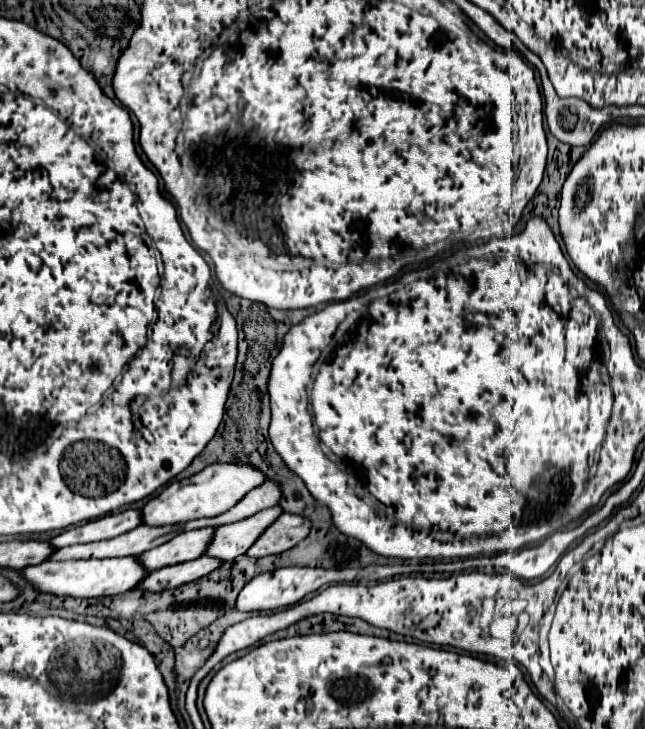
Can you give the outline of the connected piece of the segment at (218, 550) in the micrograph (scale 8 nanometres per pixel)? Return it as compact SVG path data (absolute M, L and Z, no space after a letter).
M274 505L270 509L264 509L262 513L256 513L254 517L216 527L204 555L220 561L232 561L238 555L244 555L250 549L250 545L260 537L260 533L276 521L280 513L282 509Z

